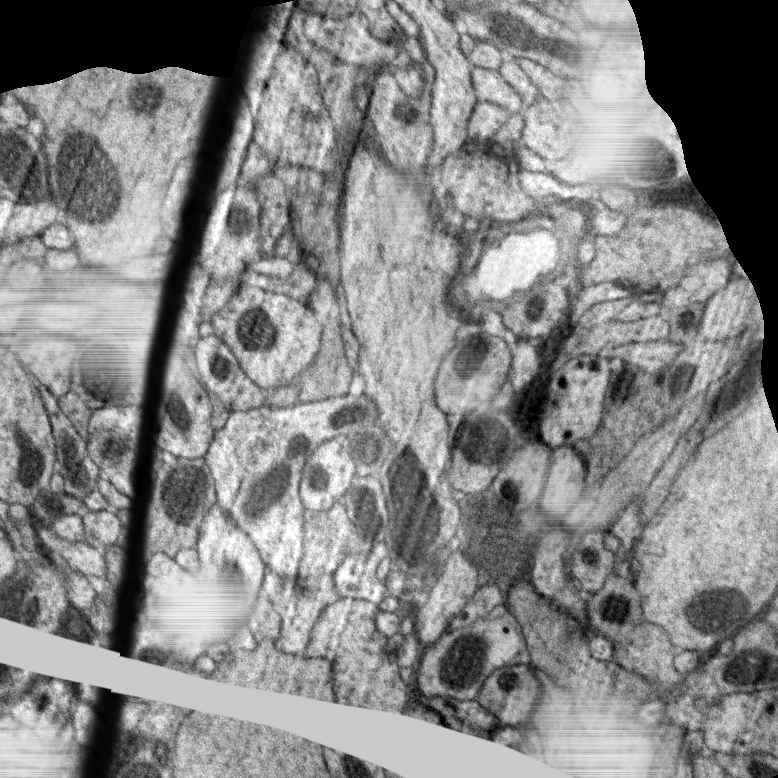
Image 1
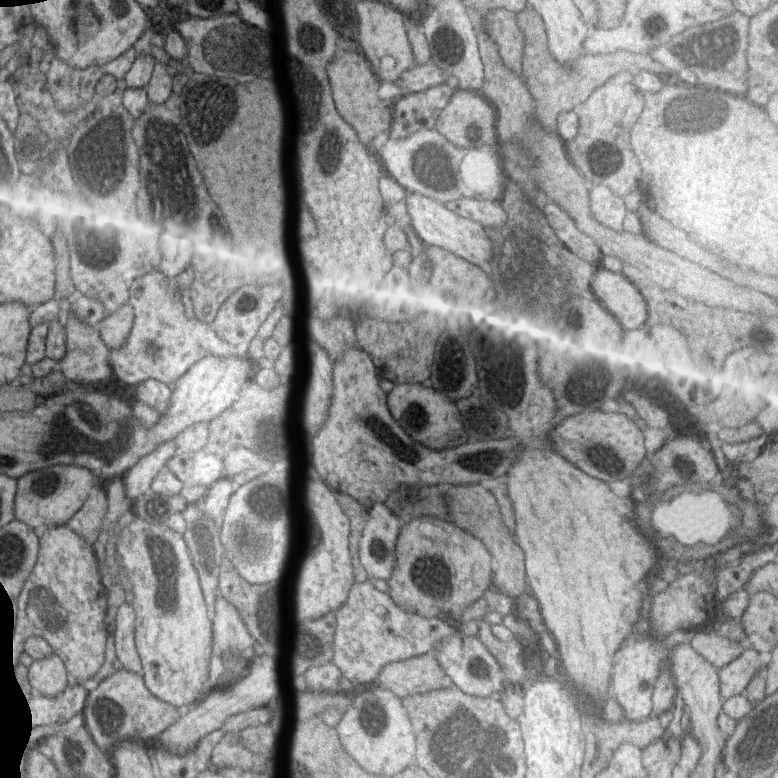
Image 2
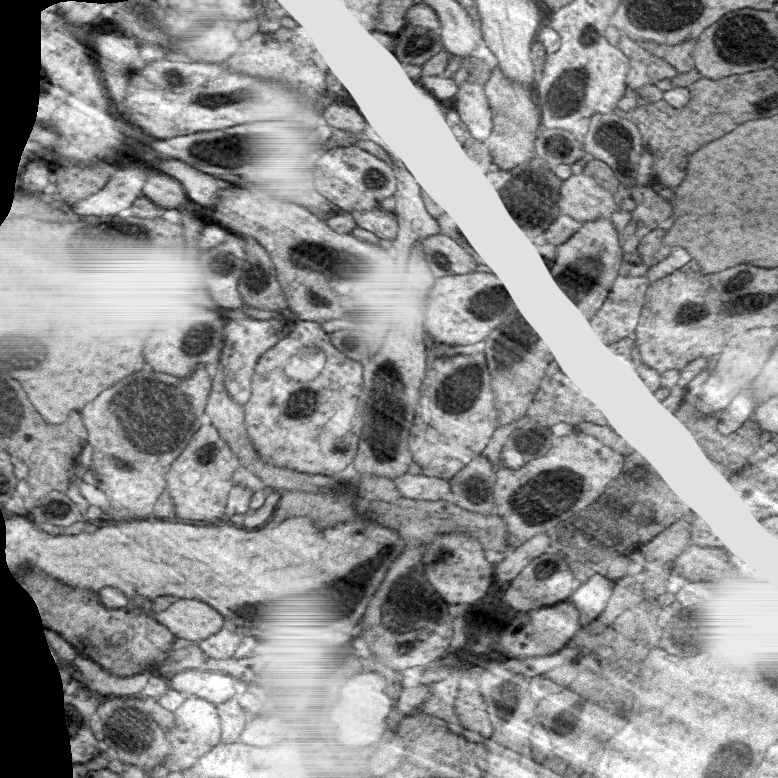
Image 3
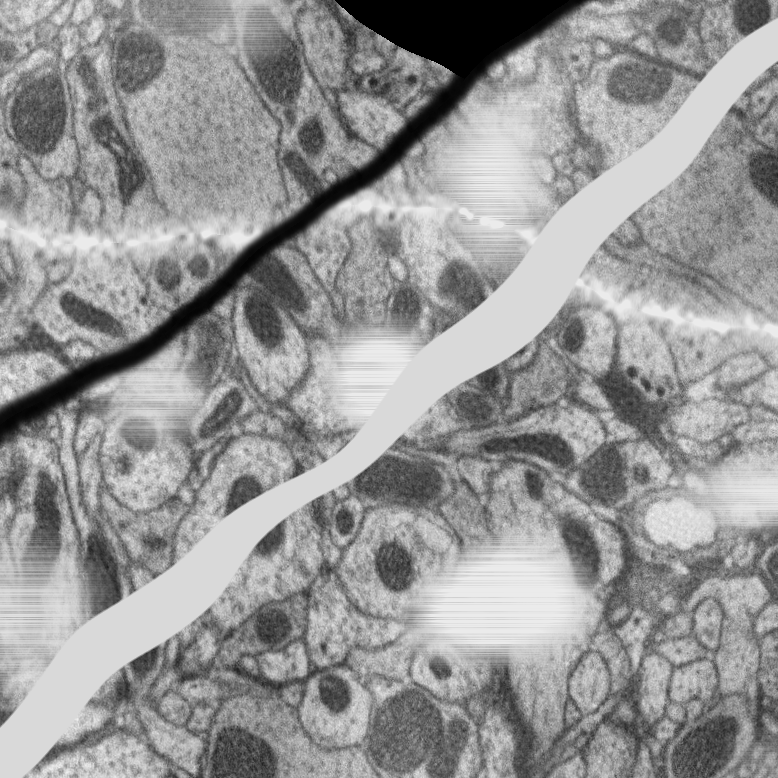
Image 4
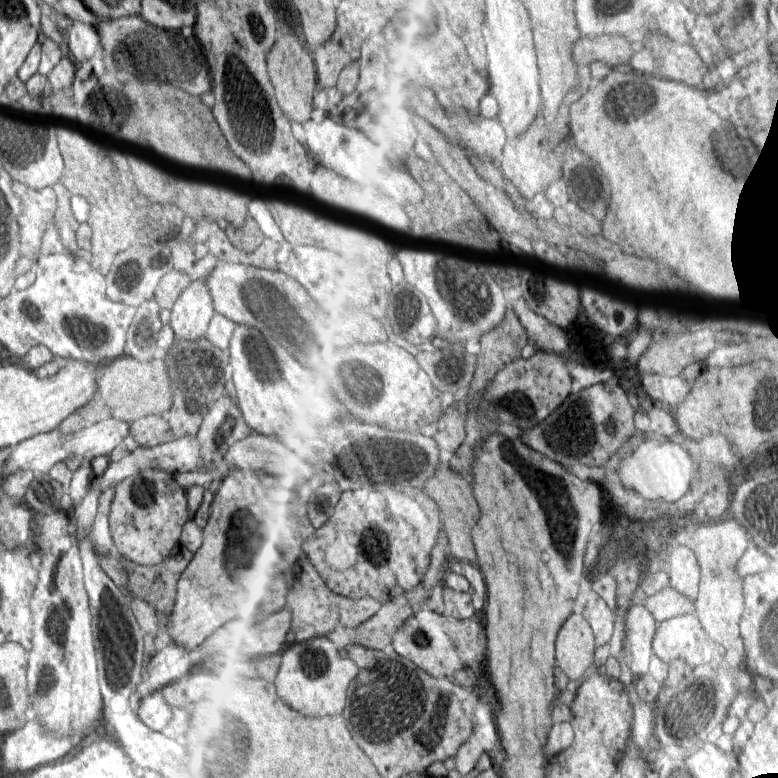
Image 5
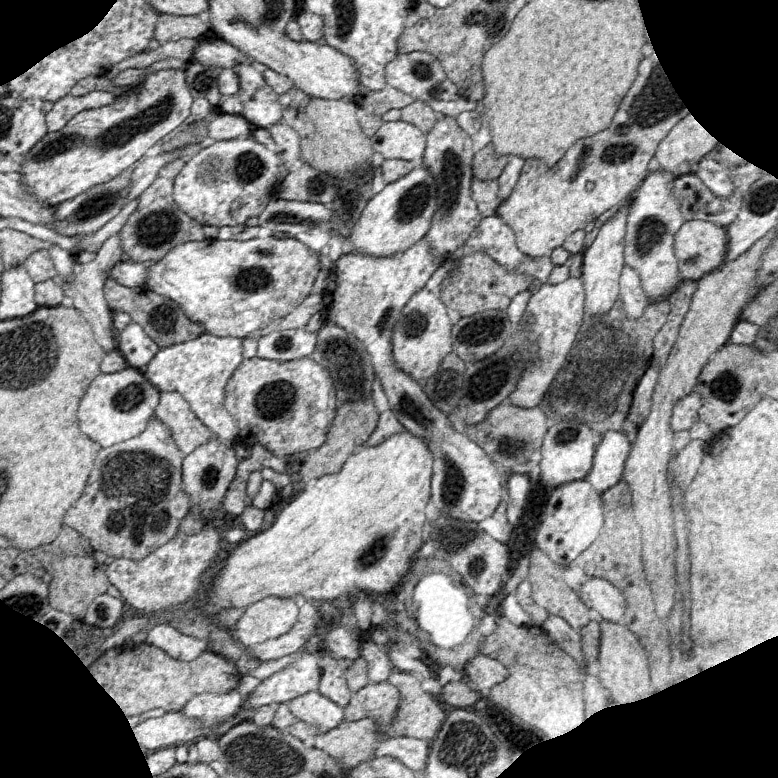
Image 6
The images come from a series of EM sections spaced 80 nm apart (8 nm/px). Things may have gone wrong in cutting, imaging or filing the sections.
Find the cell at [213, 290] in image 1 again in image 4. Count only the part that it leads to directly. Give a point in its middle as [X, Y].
[334, 625]

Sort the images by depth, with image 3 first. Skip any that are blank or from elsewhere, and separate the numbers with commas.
3, 5, 4, 6, 2, 1

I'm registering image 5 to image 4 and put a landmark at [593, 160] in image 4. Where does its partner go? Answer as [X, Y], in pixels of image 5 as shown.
[592, 190]

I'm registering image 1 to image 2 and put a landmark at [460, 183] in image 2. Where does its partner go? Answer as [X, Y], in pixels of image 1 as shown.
[472, 642]

